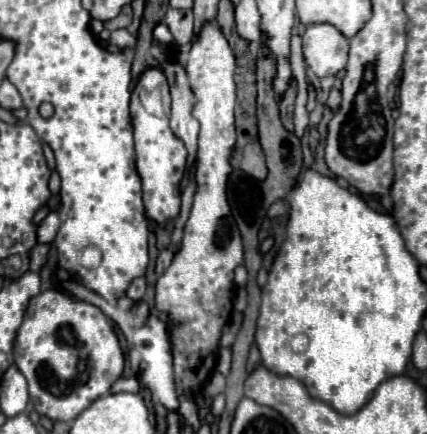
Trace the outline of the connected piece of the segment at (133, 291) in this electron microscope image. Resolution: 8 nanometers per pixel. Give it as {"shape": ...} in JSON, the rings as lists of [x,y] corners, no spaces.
{"shape":[[[136,278],[136,280],[132,280],[132,284],[128,286],[126,296],[132,298],[132,300],[140,300],[140,298],[144,296],[144,292],[146,292],[146,280],[144,280],[144,278]]]}

